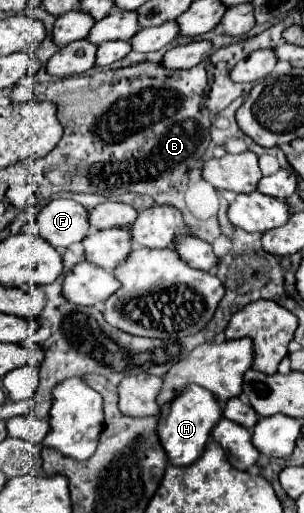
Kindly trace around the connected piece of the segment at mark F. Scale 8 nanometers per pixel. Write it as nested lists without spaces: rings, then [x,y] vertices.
[[[54,199],[38,213],[40,235],[56,249],[78,243],[88,233],[88,209],[72,199]]]

